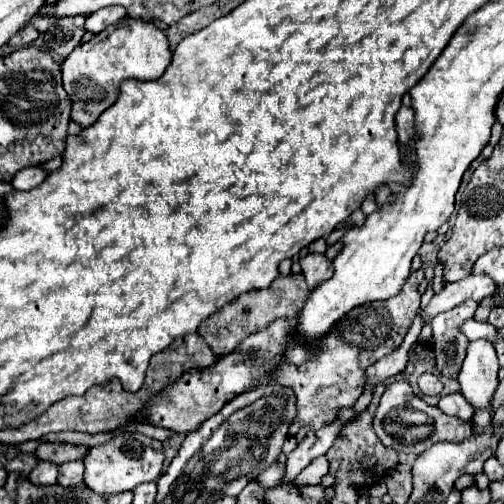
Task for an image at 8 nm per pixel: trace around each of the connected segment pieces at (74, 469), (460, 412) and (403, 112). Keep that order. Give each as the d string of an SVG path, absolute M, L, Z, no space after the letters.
M75 460L75 462L65 462L59 466L59 476L57 476L57 484L61 486L77 486L83 482L83 462Z
M449 394L449 396L443 396L441 402L439 402L439 408L449 414L449 416L455 416L459 420L465 420L469 422L473 418L473 404L469 404L465 400L465 396L459 394Z
M401 106L397 116L395 116L395 126L397 126L397 140L399 146L403 148L413 140L413 108Z

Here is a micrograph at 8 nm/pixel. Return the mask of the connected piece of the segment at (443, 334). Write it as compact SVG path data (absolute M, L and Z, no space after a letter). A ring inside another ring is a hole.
M467 300L465 304L457 306L449 312L437 314L437 318L433 318L433 322L431 322L433 338L435 338L437 370L445 378L457 378L457 374L461 370L469 340L457 328L465 320L473 318L475 310L477 310L477 302ZM441 362L443 362L443 368L441 368Z

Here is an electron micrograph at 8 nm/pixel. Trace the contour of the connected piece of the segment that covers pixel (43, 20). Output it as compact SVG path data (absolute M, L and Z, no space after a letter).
M39 13L35 14L33 18L31 18L30 23L40 32L44 33L51 28L51 26L55 26L59 18L53 18L50 16L41 16Z

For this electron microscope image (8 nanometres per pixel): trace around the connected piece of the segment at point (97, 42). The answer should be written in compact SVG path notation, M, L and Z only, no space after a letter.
M127 16L121 18L117 24L95 34L89 42L77 46L61 64L63 88L69 98L77 98L73 102L71 120L75 120L81 128L91 126L101 112L105 112L117 100L119 84L123 80L157 80L169 64L171 50L163 30L145 20L133 20Z

